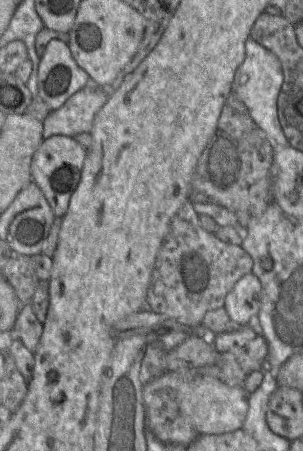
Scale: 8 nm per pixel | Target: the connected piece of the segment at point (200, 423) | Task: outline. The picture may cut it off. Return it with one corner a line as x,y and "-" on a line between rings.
197,377
181,387
179,407
200,435
218,435
242,429
248,413
248,393
243,386
229,386
213,377

